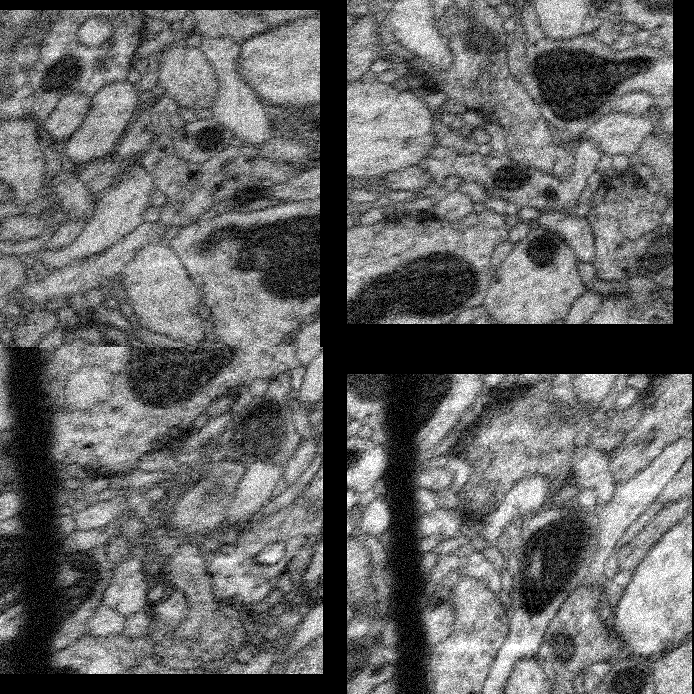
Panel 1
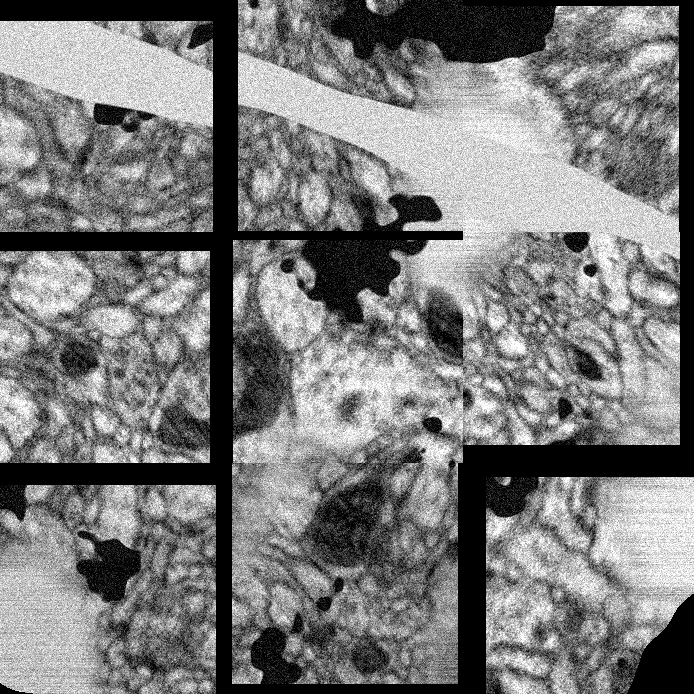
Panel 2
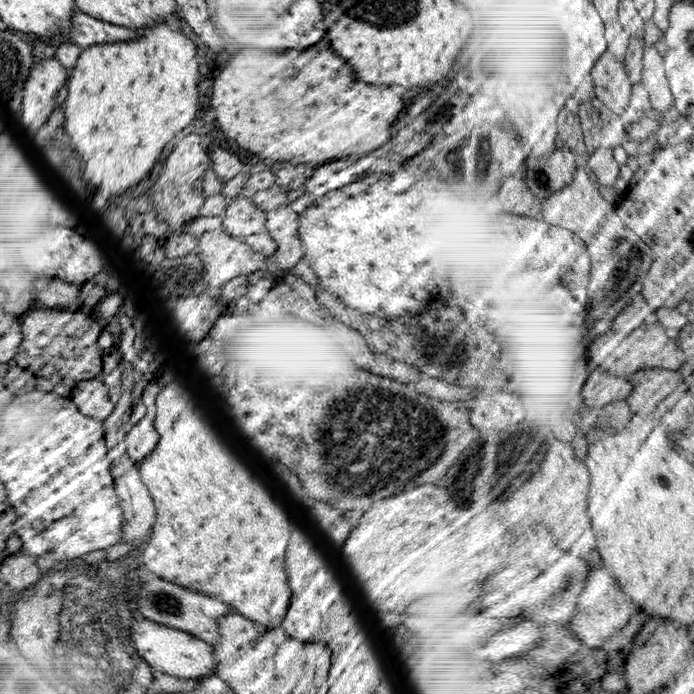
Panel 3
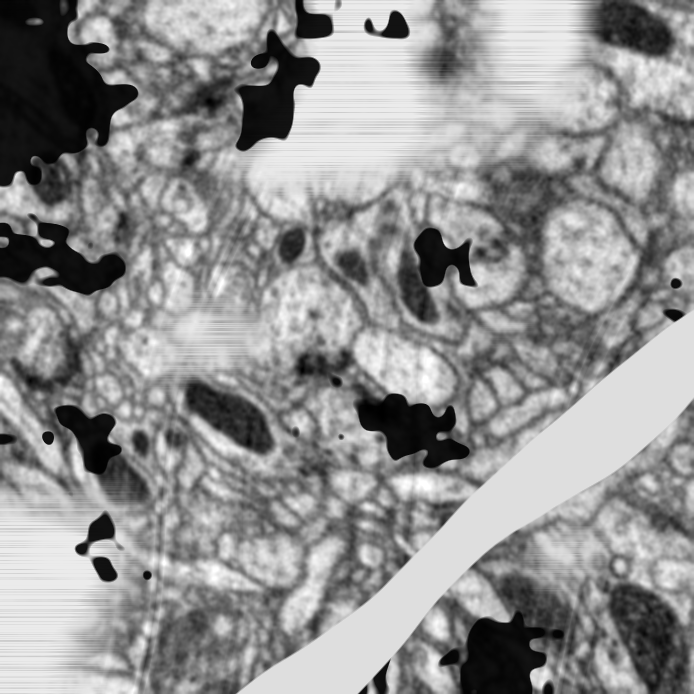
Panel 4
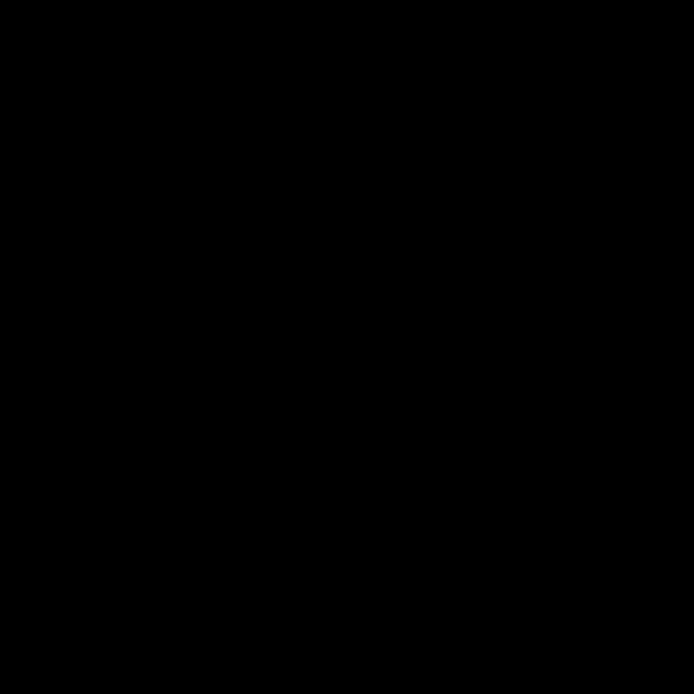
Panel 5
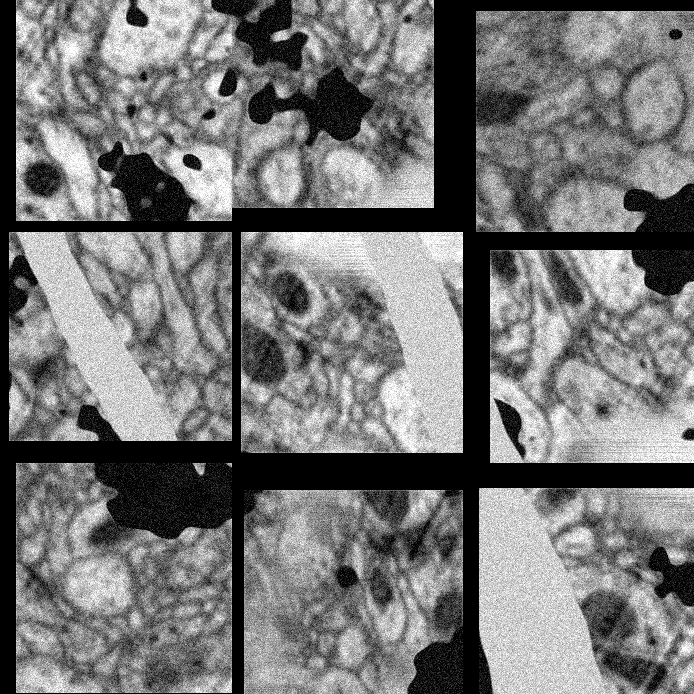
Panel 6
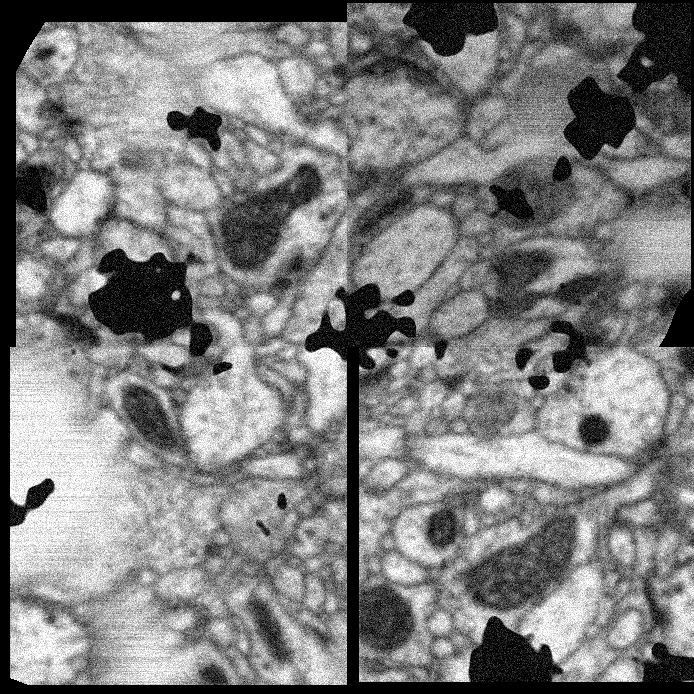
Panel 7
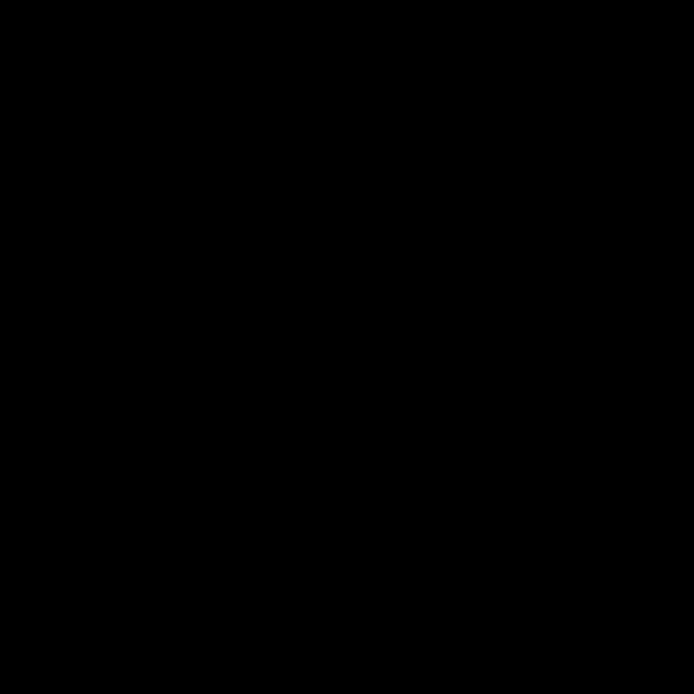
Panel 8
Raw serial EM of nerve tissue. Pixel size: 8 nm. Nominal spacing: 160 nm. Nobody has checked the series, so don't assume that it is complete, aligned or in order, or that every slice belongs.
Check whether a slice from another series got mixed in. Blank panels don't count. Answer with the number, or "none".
3

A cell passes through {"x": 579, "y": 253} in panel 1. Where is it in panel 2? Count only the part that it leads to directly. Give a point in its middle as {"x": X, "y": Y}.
{"x": 535, "y": 664}

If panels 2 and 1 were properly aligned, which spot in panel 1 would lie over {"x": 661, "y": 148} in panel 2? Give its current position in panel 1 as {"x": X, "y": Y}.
{"x": 653, "y": 494}

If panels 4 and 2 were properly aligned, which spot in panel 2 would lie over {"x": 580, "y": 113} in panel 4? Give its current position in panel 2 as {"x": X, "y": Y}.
{"x": 16, "y": 401}

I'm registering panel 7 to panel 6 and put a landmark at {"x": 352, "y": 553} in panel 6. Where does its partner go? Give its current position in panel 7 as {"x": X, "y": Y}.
{"x": 485, "y": 504}

